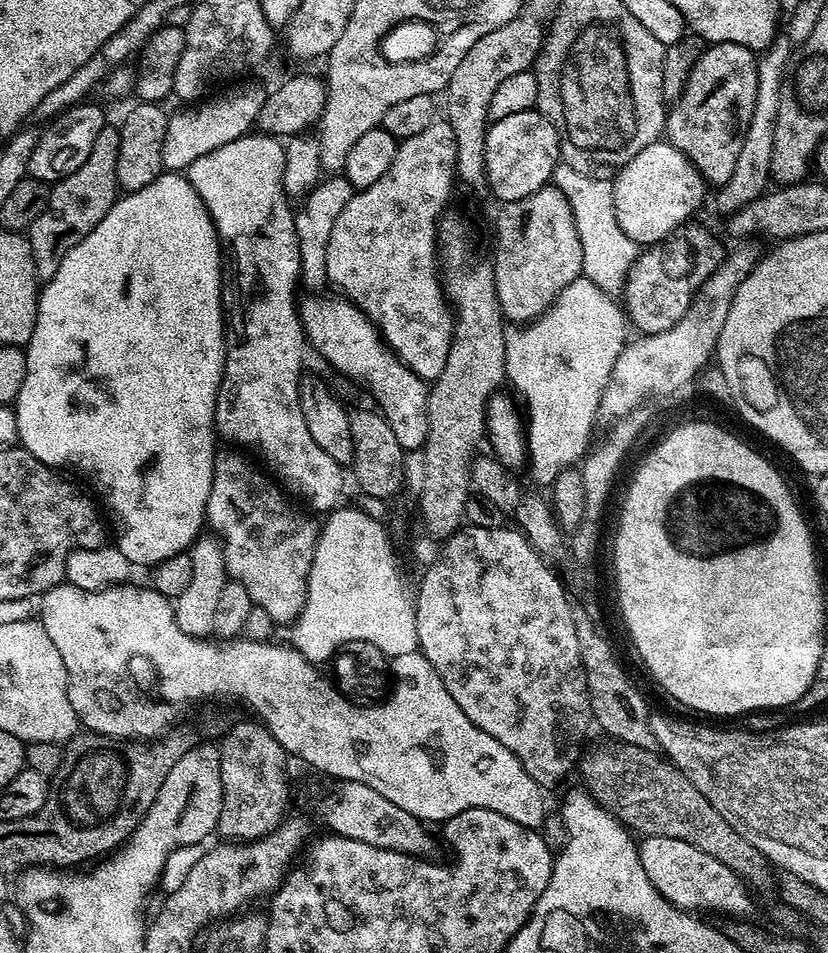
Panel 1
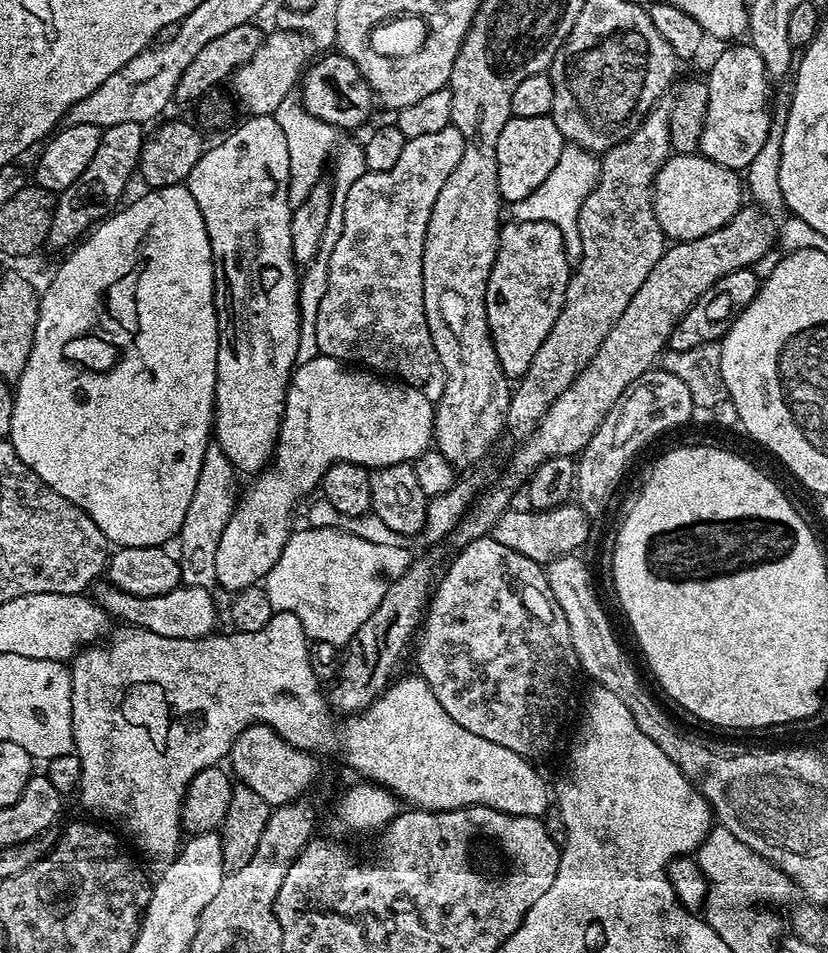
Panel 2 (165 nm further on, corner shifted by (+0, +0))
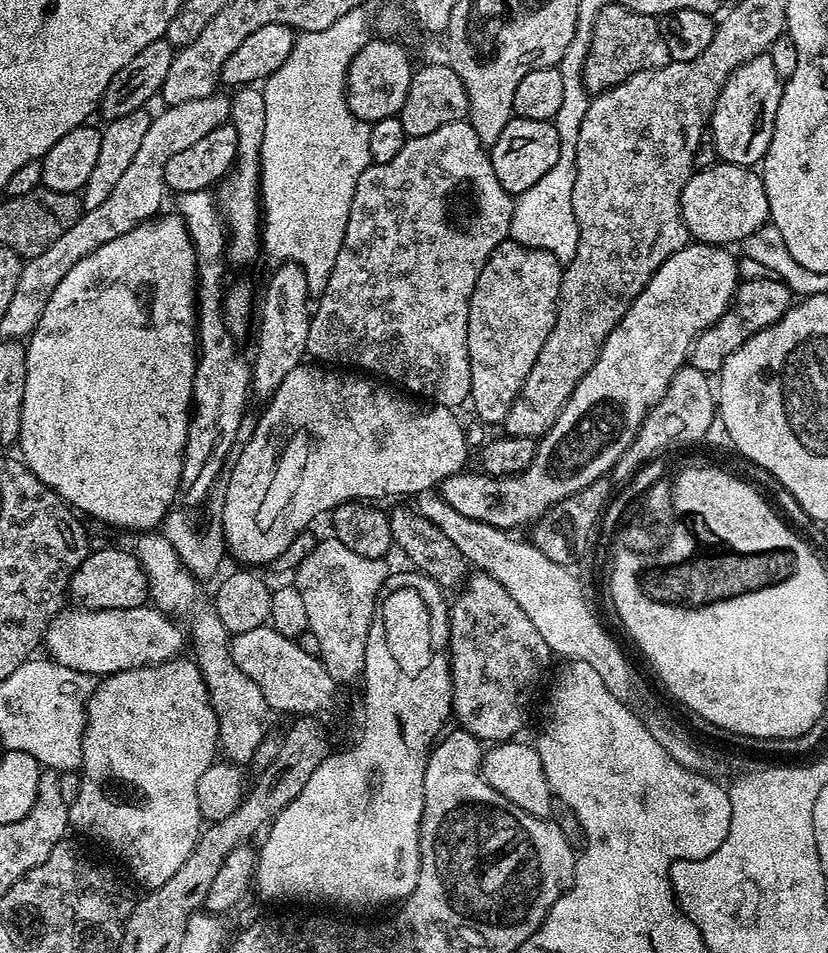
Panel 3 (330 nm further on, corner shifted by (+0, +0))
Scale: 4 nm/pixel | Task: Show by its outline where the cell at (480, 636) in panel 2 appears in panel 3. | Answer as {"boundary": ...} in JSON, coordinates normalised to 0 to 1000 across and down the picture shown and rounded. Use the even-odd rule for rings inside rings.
{"boundary":[[[571,599],[562,608],[550,625],[551,631],[547,629],[541,639],[541,656],[543,657],[543,665],[541,666],[541,701],[546,705],[546,751],[548,756],[556,759],[552,761],[559,767],[572,770],[582,779],[617,778],[620,774],[627,773],[623,771],[633,764],[633,754],[638,751],[638,738],[641,737],[643,729],[647,726],[647,717],[656,711],[657,700],[661,699],[662,692],[664,692],[662,679],[659,674],[655,672],[655,665],[650,665],[650,661],[645,659],[645,653],[640,653],[640,648],[630,640],[630,636],[626,636],[621,632],[621,627],[611,619],[611,615],[606,615],[606,611],[601,611],[591,600]]]}

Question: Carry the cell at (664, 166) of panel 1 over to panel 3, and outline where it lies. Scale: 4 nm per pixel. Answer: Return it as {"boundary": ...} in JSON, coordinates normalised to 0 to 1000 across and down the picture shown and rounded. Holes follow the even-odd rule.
{"boundary":[[[866,170],[857,176],[837,179],[824,199],[821,219],[832,249],[847,256],[893,257],[930,231],[923,186],[897,172]]]}

